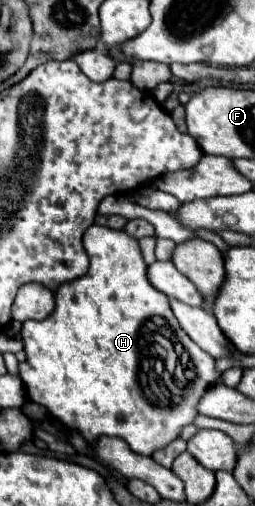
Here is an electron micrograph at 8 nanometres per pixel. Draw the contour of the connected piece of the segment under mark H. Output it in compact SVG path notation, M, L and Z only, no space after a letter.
M91 225L83 235L83 245L91 259L89 271L83 277L77 277L55 289L55 309L47 319L25 321L21 327L21 339L25 345L23 351L27 355L27 359L21 363L21 381L25 383L27 397L31 401L47 407L51 415L55 415L69 429L77 429L87 441L97 441L99 435L113 435L113 437L121 437L135 453L151 455L155 449L161 449L179 437L181 427L189 425L195 419L197 415L195 405L205 393L205 389L209 389L215 383L221 383L219 373L215 373L215 359L209 357L209 353L205 353L199 345L195 345L189 339L189 335L181 329L181 325L177 325L177 319L173 317L173 311L169 309L169 299L163 293L159 293L155 287L151 287L151 283L147 281L147 265L143 261L139 241L135 237L129 237L125 229L109 229L103 225Z

